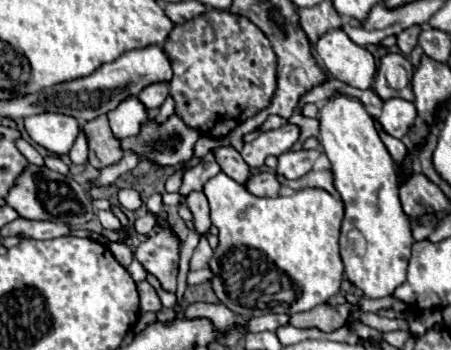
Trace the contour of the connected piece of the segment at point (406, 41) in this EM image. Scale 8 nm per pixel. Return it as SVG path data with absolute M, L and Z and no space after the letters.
M412 25L408 29L404 29L400 35L398 35L398 47L404 55L410 55L410 51L414 49L414 45L418 43L418 35L420 35L422 27L420 25Z

